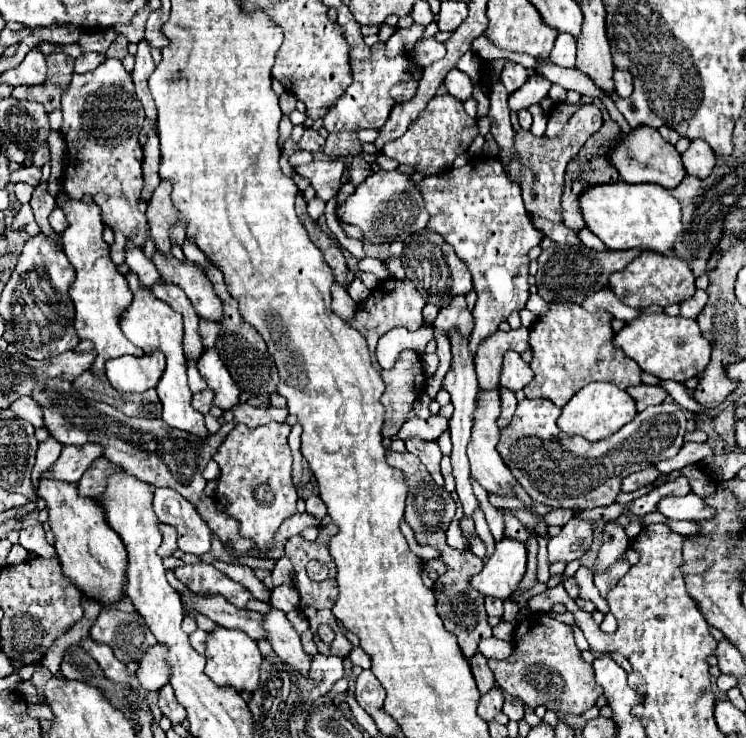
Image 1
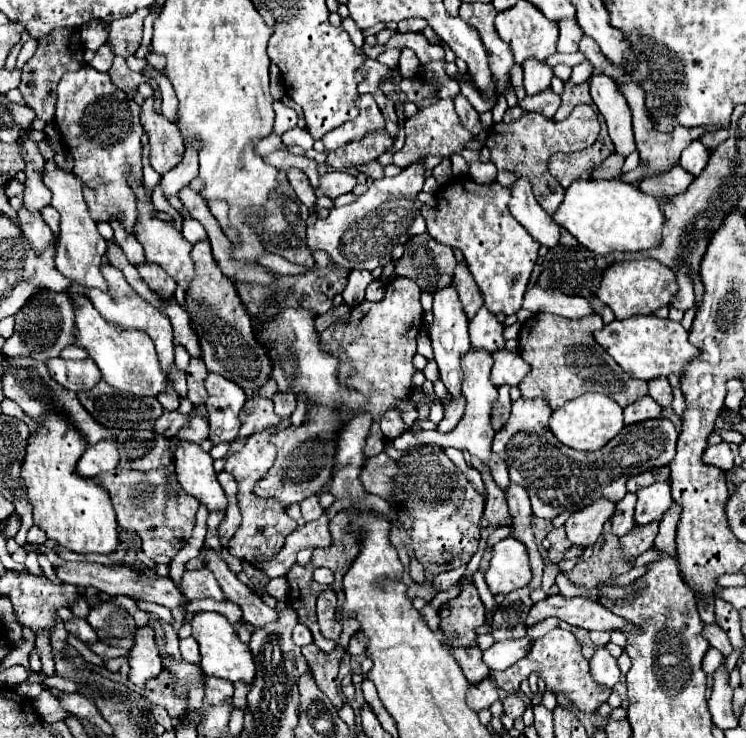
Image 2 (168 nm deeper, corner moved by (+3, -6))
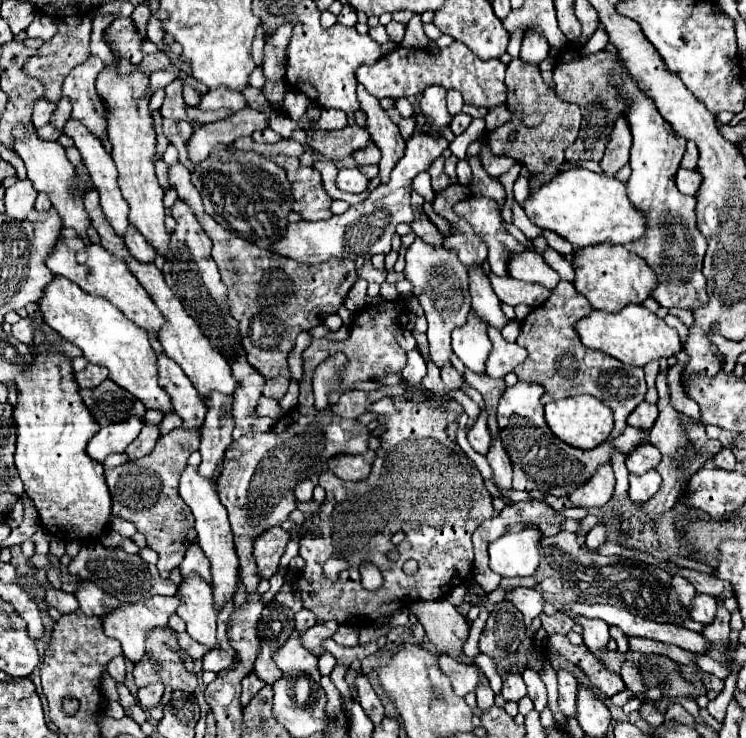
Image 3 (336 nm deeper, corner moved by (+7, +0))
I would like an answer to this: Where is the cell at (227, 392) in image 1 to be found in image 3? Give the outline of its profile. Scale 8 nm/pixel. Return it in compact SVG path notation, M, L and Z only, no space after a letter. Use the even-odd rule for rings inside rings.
M213 391L209 395L209 407L203 421L201 431L201 475L209 475L213 481L217 479L217 465L225 453L225 449L231 445L231 431L235 427L231 409L233 409L233 395L223 395L219 391Z

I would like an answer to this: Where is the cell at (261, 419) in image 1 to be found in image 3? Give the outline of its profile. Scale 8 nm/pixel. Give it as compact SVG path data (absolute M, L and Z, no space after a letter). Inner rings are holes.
M261 397L261 399L259 399L259 403L257 403L257 407L255 407L255 413L261 415L261 417L267 415L267 417L271 417L271 419L279 419L279 417L283 415L279 403L277 403L275 399L269 399L269 397Z

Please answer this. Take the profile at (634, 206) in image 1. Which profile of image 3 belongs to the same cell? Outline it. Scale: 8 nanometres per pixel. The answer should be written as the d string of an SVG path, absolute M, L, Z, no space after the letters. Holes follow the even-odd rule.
M567 169L557 173L545 187L529 195L523 209L537 227L555 231L573 247L589 247L599 243L625 245L641 239L647 231L645 213L629 201L627 185L589 169Z

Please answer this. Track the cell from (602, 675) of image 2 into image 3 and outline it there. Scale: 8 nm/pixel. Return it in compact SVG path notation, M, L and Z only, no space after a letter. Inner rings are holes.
M575 619L579 625L583 625L583 641L587 649L599 659L605 661L609 657L609 627L605 623L597 623L597 619Z

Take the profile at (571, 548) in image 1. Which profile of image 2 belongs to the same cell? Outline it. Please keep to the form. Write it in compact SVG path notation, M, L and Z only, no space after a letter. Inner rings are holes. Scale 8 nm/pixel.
M601 499L585 509L571 513L571 517L565 521L565 531L569 541L581 547L593 545L601 535L605 521L609 521L609 517L613 515L613 511L615 511L615 503Z

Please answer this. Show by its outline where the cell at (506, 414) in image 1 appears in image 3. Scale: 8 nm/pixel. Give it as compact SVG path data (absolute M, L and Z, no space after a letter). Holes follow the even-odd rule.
M465 371L465 381L477 389L481 395L483 395L483 401L485 401L485 411L487 411L487 427L489 427L489 433L493 437L493 441L497 439L497 417L495 417L495 411L497 411L497 403L501 399L501 395L505 393L505 381L503 379L489 379L489 375L473 375L471 371Z

